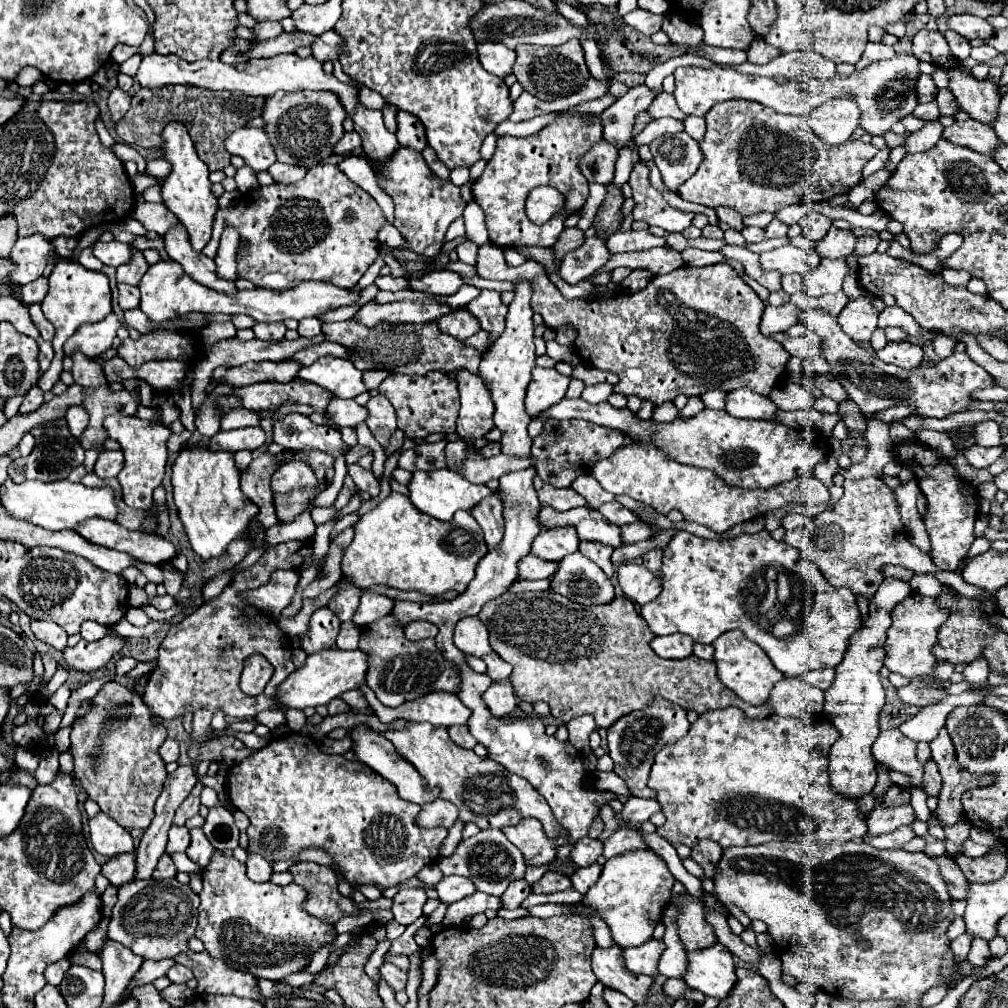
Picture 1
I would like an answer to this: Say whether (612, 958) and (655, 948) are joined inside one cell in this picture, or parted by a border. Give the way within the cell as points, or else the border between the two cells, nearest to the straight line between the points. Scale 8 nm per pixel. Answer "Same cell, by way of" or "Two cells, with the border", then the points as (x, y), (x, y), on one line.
Two cells, with the border (623, 948), (623, 960), (625, 960), (626, 967), (632, 973), (651, 976)

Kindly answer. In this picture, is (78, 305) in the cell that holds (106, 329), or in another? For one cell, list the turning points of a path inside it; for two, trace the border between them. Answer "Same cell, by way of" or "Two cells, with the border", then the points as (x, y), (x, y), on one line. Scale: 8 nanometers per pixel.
Two cells, with the border (72, 336), (74, 336), (74, 333), (77, 333), (79, 328), (82, 328), (82, 325), (96, 324), (98, 321), (102, 321), (108, 313), (112, 312)

